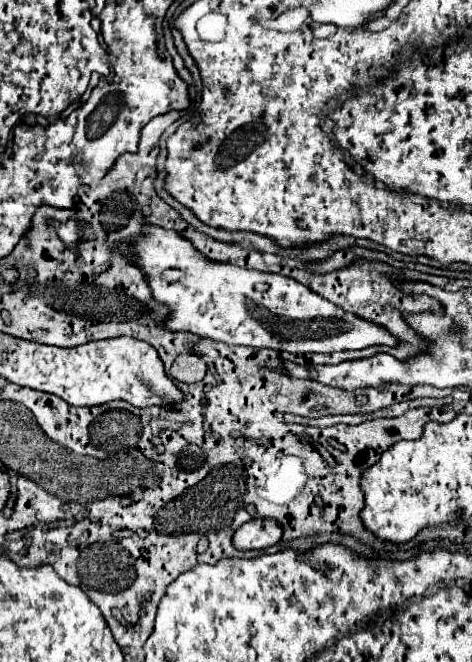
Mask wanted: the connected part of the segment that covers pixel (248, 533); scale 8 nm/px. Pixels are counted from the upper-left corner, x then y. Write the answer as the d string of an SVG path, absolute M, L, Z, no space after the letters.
M250 519L234 533L234 547L240 551L246 549L264 549L276 545L282 539L282 527L274 519Z

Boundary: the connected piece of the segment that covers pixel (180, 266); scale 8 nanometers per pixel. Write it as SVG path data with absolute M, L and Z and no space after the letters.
M146 225L144 235L130 245L130 255L146 273L154 299L170 307L166 327L172 331L190 331L230 345L270 347L288 353L334 353L370 345L398 345L398 339L386 327L344 311L290 277L206 261L174 231Z

